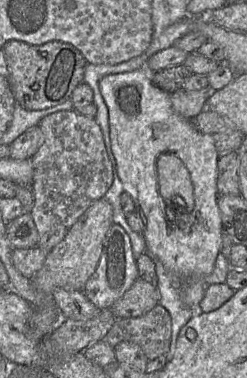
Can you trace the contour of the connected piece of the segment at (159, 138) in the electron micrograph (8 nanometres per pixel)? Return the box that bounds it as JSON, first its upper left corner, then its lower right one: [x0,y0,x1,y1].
[100,63,223,311]

